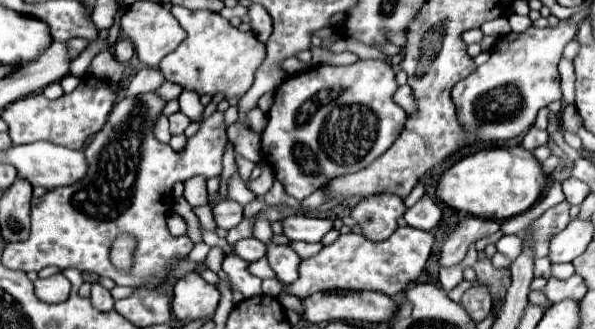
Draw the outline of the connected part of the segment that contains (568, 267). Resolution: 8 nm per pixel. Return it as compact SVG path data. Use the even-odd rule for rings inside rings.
M572 263L554 264L552 266L552 276L560 280L568 279L574 273L575 268Z

